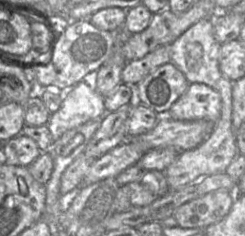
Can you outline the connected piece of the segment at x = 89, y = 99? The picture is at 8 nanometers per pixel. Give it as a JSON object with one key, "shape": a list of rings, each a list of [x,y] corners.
{"shape":[[[91,76],[90,79],[83,79],[64,92],[61,106],[54,113],[51,113],[47,126],[53,141],[56,141],[70,129],[76,128],[90,120],[102,119],[106,112],[104,97],[96,91]]]}

